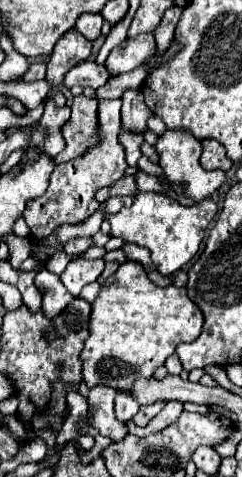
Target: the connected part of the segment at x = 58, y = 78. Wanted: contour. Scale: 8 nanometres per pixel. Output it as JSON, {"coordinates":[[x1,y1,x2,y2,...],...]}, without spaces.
{"coordinates":[[70,29,66,35,62,35,62,39,58,39,50,61,46,63,48,71,46,71,46,81,52,87,62,87,64,75,78,65,80,61,88,59,92,49,92,43,88,39,84,39,76,29]]}

